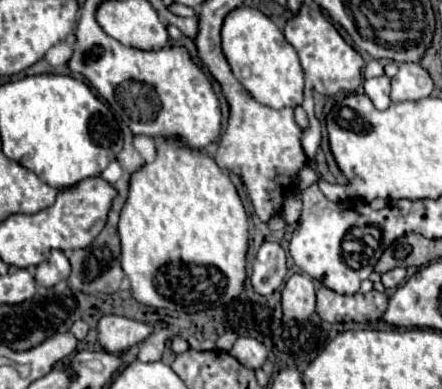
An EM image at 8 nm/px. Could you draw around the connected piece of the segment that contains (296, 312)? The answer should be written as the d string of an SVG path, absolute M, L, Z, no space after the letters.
M295 273L287 279L281 293L281 307L287 319L305 321L315 313L315 285L309 275Z

